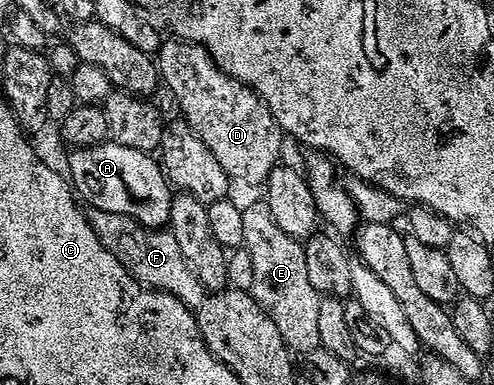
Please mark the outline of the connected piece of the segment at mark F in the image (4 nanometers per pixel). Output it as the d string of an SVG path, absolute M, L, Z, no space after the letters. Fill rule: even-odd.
M90 207L86 212L88 221L93 225L106 251L113 253L139 283L152 290L168 292L194 311L204 303L207 290L196 272L185 261L177 239L173 237L170 230L141 229L139 223L133 218L125 217L121 213L99 210L96 207Z

